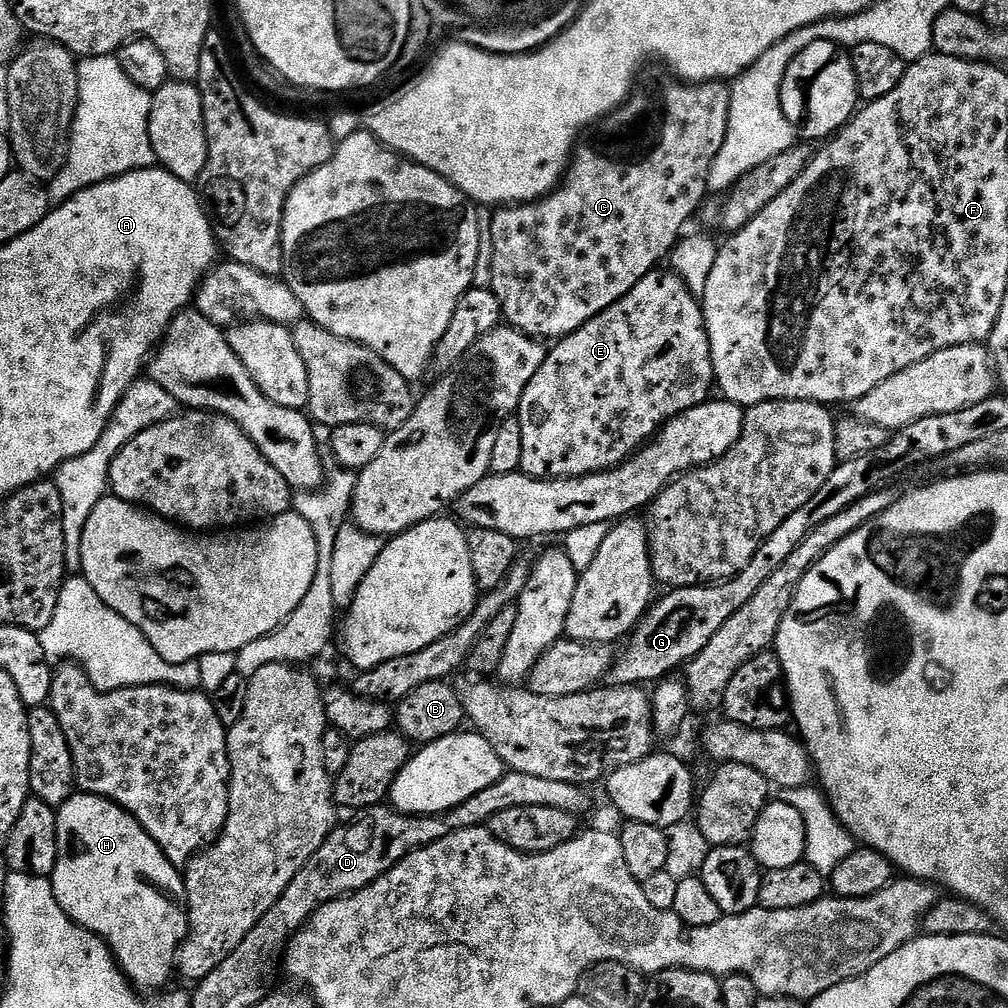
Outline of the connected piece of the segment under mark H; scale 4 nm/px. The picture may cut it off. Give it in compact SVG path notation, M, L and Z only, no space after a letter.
M73 794L64 804L59 805L56 814L56 825L58 826L58 834L56 835L58 858L50 877L56 901L60 903L64 913L75 924L80 925L81 928L88 932L94 933L95 936L100 937L108 945L109 950L112 951L112 959L116 961L120 971L128 979L131 987L144 994L159 993L165 987L163 984L171 978L172 972L174 976L176 954L180 951L180 944L188 934L188 901L184 894L184 878L181 869L174 867L168 861L163 848L158 846L158 842L154 842L154 838L150 838L150 834L146 834L144 827L125 808L119 808L114 801L107 800L104 796Z

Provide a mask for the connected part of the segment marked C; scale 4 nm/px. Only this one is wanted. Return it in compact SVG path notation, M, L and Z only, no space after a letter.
M709 82L707 84L675 83L662 85L657 90L656 96L639 96L639 94L629 96L616 111L599 121L598 127L591 133L591 136L593 135L592 140L586 141L587 139L585 139L575 149L562 183L555 190L549 192L547 196L527 204L500 206L493 211L496 213L490 217L492 226L491 289L498 298L503 319L511 327L544 342L555 342L569 336L571 332L576 332L583 324L594 319L599 312L605 312L611 304L622 299L645 274L653 271L659 265L656 263L663 256L665 259L676 247L685 231L685 229L683 230L684 223L696 211L696 215L701 211L702 205L705 203L705 201L703 202L704 196L709 195L708 175L710 174L710 166L714 162L714 158L718 158L718 150L722 150L722 142L726 142L732 94L729 85L724 82Z

